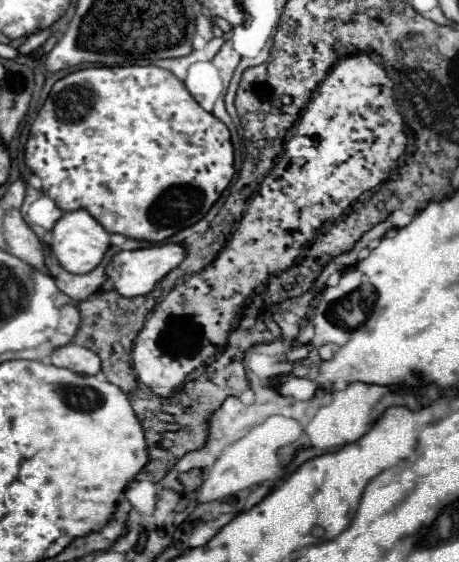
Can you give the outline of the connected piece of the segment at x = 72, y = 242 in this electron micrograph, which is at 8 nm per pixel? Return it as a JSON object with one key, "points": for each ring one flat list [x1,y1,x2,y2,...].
{"points":[[85,209,63,213,63,217,51,229,51,251,59,259,61,267,67,269,69,273,93,271,101,263,107,247,109,247,109,233]]}

